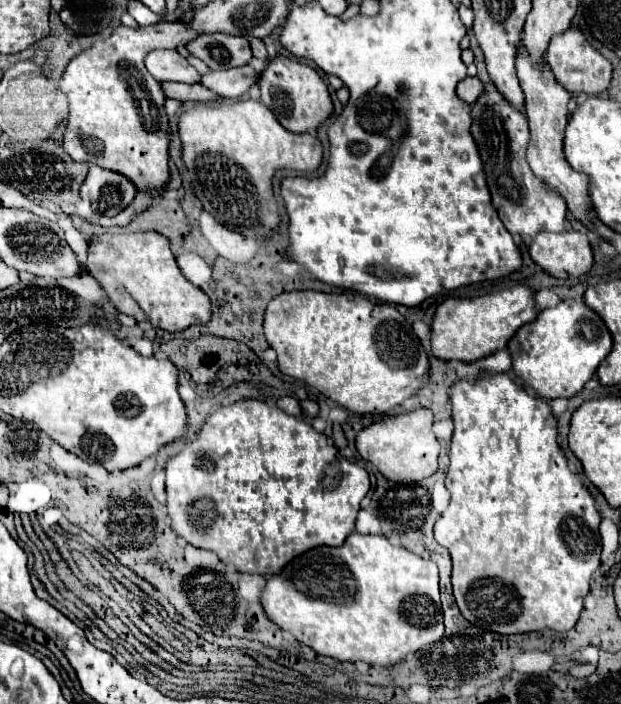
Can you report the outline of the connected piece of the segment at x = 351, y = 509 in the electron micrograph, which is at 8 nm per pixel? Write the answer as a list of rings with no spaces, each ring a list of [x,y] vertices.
[[[260,400],[218,408],[206,418],[198,438],[166,464],[166,506],[172,530],[190,546],[218,554],[226,566],[262,576],[278,574],[292,558],[316,546],[342,546],[354,532],[356,514],[368,490],[368,472],[340,456],[324,434]]]

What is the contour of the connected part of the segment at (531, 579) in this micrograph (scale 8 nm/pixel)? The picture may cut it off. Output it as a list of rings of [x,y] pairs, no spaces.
[[[484,374],[476,382],[458,380],[450,388],[450,398],[452,398],[452,418],[456,428],[450,444],[450,468],[446,474],[446,488],[452,498],[448,510],[434,524],[434,540],[440,546],[444,546],[452,556],[452,588],[462,616],[470,624],[498,634],[522,634],[522,632],[534,632],[544,628],[552,628],[558,632],[572,630],[584,608],[582,602],[590,590],[592,574],[600,566],[600,550],[602,550],[600,532],[598,532],[600,514],[596,510],[592,494],[584,488],[580,476],[572,474],[568,468],[568,462],[556,442],[558,436],[556,418],[552,416],[550,406],[544,400],[534,398],[524,390],[520,390],[520,386],[508,374]]]

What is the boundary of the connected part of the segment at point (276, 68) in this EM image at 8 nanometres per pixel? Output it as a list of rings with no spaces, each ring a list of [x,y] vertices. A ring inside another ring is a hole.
[[[276,56],[268,68],[260,76],[260,92],[262,92],[262,102],[274,112],[278,122],[294,134],[304,134],[308,130],[316,130],[330,114],[334,112],[328,88],[324,80],[318,76],[318,72],[306,64],[294,62],[284,56]]]

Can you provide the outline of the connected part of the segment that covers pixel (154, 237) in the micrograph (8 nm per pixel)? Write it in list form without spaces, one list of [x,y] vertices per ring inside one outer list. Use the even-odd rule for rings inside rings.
[[[108,234],[90,244],[86,266],[122,314],[134,316],[136,320],[148,320],[152,326],[168,332],[180,332],[194,324],[210,322],[210,298],[182,276],[170,252],[168,238],[162,234]]]

